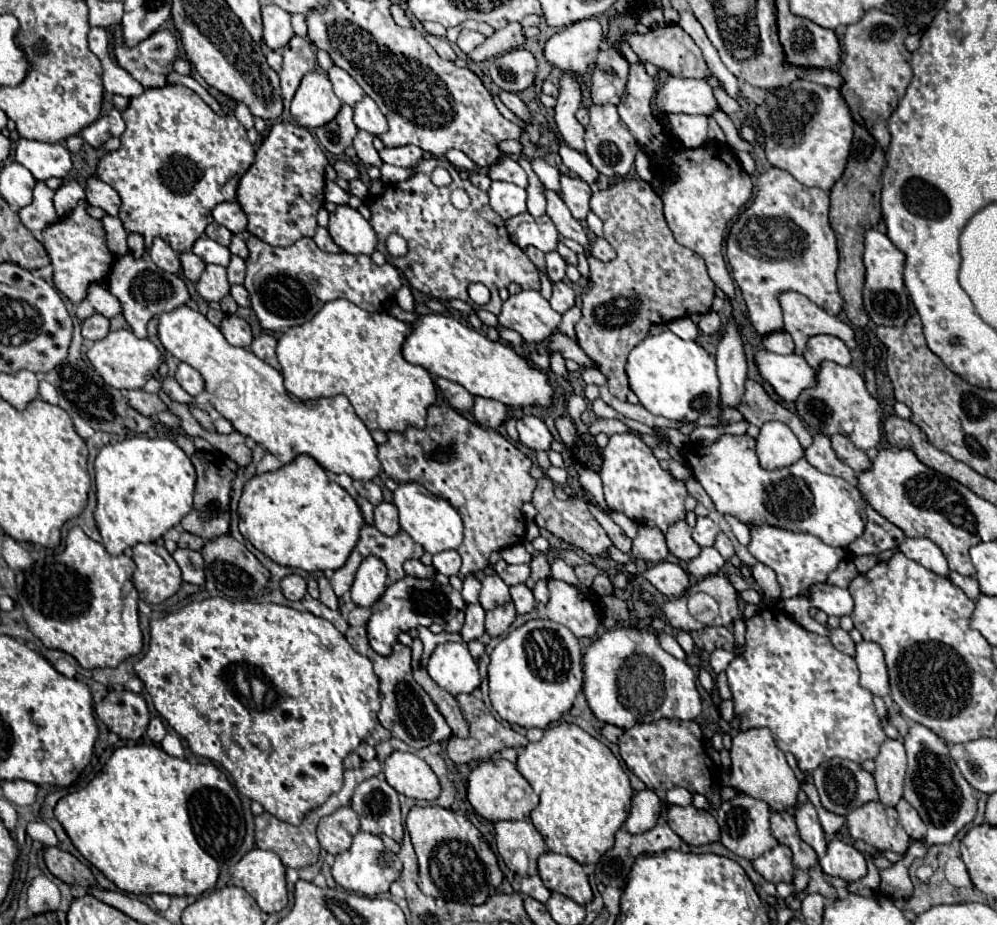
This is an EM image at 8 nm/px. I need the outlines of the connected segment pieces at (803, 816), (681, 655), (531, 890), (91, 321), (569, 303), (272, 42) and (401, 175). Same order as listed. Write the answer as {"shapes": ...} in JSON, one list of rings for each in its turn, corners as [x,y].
{"shapes":[[[[809,801],[795,811],[795,821],[797,821],[797,827],[799,827],[801,839],[807,845],[811,845],[817,851],[819,857],[823,857],[823,853],[827,853],[827,839],[825,839],[821,825],[819,825],[817,811]]],[[[659,633],[659,641],[661,641],[661,647],[667,651],[667,653],[671,653],[673,657],[677,657],[677,659],[687,659],[687,653],[681,649],[681,645],[675,641],[675,637],[671,637],[671,635],[667,635],[667,633]]],[[[539,875],[523,877],[521,883],[519,883],[519,891],[525,893],[525,895],[529,895],[529,897],[533,897],[533,899],[537,899],[537,901],[541,901],[541,903],[545,903],[549,899],[549,895],[551,895],[551,891],[543,885],[543,881],[541,881]]],[[[91,315],[89,319],[83,321],[83,329],[81,329],[85,339],[97,341],[103,339],[109,333],[109,319],[107,317],[99,317],[99,315]]],[[[559,281],[559,283],[553,285],[553,295],[551,295],[549,303],[557,313],[563,315],[565,311],[569,311],[575,305],[575,293],[567,283]]],[[[267,5],[261,9],[263,15],[263,41],[271,49],[281,49],[289,43],[289,39],[295,35],[291,29],[291,15],[277,5]]],[[[383,165],[381,167],[381,181],[383,183],[399,183],[405,181],[413,171],[411,169],[403,169],[403,167],[395,167],[395,165]]]]}

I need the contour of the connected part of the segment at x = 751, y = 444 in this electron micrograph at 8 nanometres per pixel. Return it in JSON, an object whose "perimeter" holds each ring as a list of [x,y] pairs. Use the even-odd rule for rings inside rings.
{"perimeter":[[[721,435],[713,445],[703,445],[703,443],[689,443],[683,449],[683,457],[687,465],[691,467],[695,479],[703,485],[707,495],[711,497],[715,509],[721,515],[733,515],[739,521],[759,527],[759,525],[771,525],[779,527],[785,531],[793,533],[811,533],[819,537],[823,543],[831,547],[847,547],[859,533],[863,533],[863,521],[867,515],[863,513],[863,497],[857,491],[857,487],[849,485],[845,479],[827,475],[817,471],[813,465],[809,465],[805,459],[799,459],[797,463],[785,467],[785,469],[775,469],[767,471],[759,465],[757,453],[755,453],[755,439],[749,435]]]}

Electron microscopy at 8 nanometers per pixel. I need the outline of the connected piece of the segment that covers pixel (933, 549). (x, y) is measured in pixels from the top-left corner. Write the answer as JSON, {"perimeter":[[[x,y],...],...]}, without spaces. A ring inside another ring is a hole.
{"perimeter":[[[907,537],[903,541],[903,545],[899,545],[899,551],[905,557],[921,563],[923,567],[927,567],[929,571],[933,571],[937,575],[949,575],[949,567],[947,567],[947,561],[945,561],[941,549],[927,537],[917,537],[917,539]]]}

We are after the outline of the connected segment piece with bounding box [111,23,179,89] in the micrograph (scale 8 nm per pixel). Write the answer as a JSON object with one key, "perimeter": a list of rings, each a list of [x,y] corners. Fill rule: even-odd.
{"perimeter":[[[119,23],[111,29],[111,35],[113,35],[113,53],[117,63],[125,71],[129,71],[143,87],[159,89],[163,85],[169,85],[167,75],[173,73],[173,61],[179,59],[179,41],[173,31],[157,29],[155,33],[151,33],[151,37],[147,37],[147,41],[135,45],[135,49],[127,49],[127,45],[123,45],[123,29],[119,29]]]}

